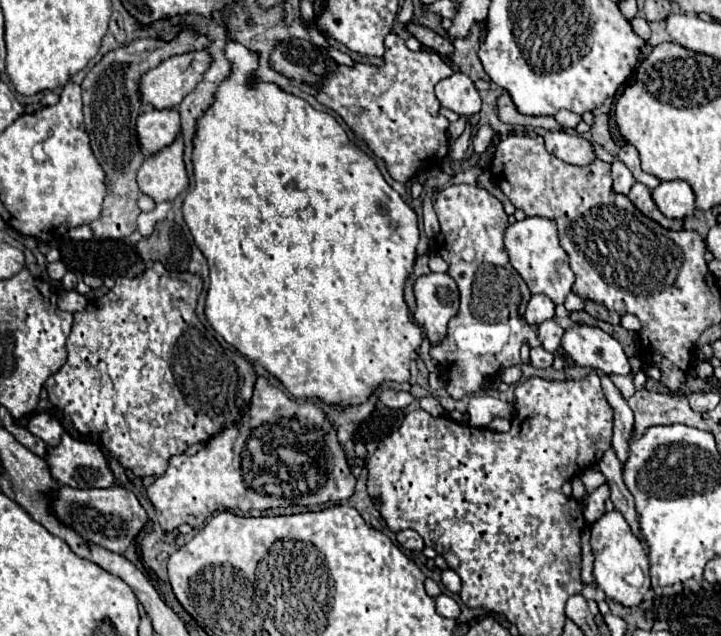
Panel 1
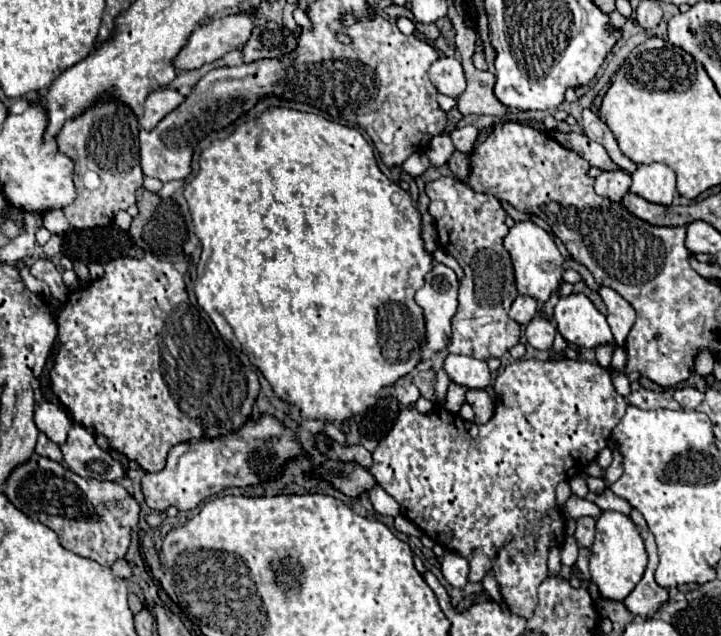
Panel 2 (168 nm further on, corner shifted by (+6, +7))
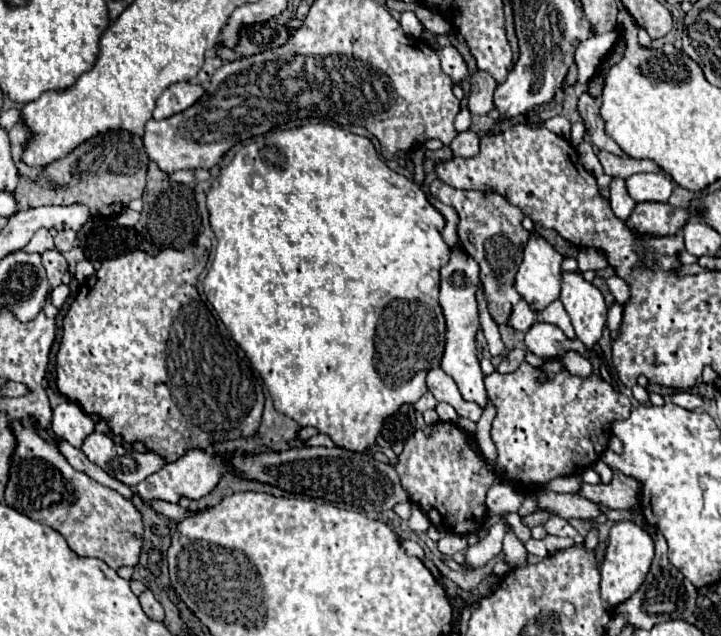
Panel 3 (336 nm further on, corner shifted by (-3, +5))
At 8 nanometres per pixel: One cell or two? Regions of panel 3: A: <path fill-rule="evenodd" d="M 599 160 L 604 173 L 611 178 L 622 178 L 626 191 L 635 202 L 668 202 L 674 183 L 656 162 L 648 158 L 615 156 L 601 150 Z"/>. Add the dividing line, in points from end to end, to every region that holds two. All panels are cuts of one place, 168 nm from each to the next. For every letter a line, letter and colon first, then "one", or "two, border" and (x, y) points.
A: two, border (668, 177), (664, 173), (655, 171), (632, 173), (624, 179)

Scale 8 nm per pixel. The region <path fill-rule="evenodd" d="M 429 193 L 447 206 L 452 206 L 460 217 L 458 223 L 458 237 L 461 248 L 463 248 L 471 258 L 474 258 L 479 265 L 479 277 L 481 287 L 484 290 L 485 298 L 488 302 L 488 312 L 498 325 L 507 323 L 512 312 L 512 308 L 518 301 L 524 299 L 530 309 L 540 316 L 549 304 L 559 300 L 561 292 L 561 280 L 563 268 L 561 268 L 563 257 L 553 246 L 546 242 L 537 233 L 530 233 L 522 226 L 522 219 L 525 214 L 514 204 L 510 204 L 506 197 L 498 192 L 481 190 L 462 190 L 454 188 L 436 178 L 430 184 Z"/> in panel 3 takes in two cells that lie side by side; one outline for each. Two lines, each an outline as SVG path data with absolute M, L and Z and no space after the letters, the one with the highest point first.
M436 178L429 193L447 206L452 206L460 217L458 237L461 248L479 265L481 287L488 302L488 312L498 325L507 323L512 308L521 300L515 287L516 272L523 260L524 247L531 233L522 226L525 214L498 192L462 190Z
M537 233L529 235L528 243L524 247L523 260L520 263L515 277L515 287L530 306L530 309L540 316L549 304L559 300L561 292L561 280L563 268L561 268L563 257L553 246L546 242L542 236Z

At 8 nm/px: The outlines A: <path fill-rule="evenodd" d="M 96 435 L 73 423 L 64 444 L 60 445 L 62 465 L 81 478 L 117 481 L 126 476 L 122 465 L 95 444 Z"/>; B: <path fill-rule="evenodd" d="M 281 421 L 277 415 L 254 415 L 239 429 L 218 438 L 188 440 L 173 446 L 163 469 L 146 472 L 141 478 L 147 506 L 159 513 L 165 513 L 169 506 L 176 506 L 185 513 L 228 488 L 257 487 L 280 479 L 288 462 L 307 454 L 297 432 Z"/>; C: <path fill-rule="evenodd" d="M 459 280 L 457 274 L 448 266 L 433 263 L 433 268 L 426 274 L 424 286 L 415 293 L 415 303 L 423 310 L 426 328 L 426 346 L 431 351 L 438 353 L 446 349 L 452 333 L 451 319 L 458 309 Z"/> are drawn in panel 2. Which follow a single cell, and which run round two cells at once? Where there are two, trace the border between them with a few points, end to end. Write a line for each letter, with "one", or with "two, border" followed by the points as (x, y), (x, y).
A: one
B: one
C: one

